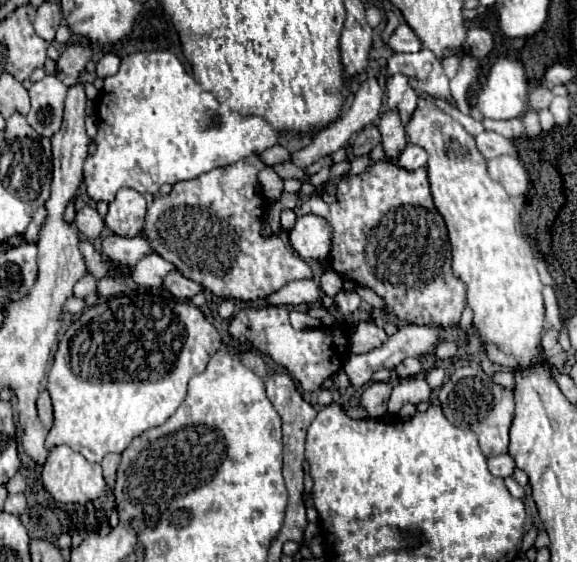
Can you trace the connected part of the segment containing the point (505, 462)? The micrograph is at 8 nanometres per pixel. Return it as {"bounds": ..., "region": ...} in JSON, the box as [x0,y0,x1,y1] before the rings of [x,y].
{"bounds":[488,454,514,478],"region":[[[500,454],[500,456],[494,456],[494,458],[488,458],[488,468],[490,468],[492,476],[506,478],[506,476],[512,476],[514,462],[508,454]]]}

